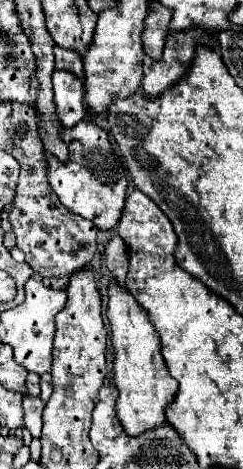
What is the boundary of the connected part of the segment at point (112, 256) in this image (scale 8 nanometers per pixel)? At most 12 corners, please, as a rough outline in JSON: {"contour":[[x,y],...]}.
{"contour":[[113,237],[105,249],[105,265],[119,287],[129,269],[127,247]]}

